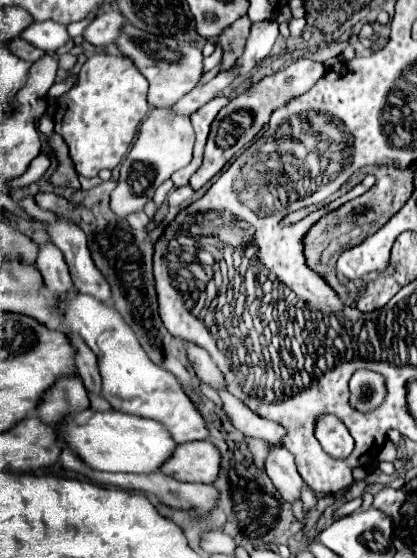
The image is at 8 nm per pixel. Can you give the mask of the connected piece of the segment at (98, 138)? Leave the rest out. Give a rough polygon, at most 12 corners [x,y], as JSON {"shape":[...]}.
{"shape":[[124,55],[86,59],[58,99],[74,169],[114,169],[148,115]]}

